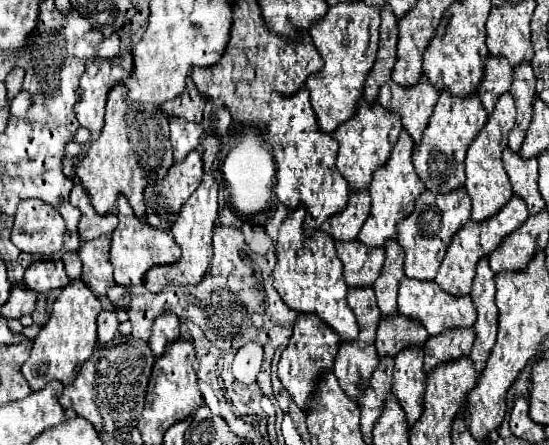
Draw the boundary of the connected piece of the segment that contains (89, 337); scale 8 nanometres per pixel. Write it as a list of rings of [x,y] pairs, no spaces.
[[[71,280],[61,288],[59,298],[53,302],[53,312],[47,324],[41,328],[37,338],[33,340],[33,350],[27,362],[21,364],[21,374],[27,378],[31,390],[41,390],[45,382],[59,380],[65,386],[73,382],[77,370],[93,354],[97,344],[97,314],[101,312],[99,298],[91,292],[91,288],[83,280]]]

